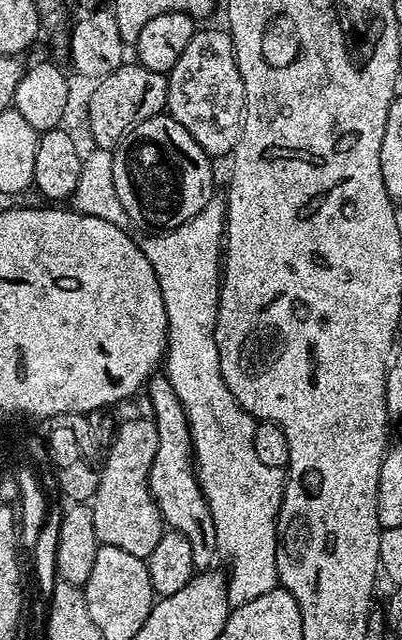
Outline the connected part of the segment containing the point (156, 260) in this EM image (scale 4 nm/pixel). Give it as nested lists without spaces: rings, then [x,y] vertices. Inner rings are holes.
[[[212,197],[190,220],[167,232],[152,232],[148,239],[140,242],[154,276],[158,276],[158,288],[162,288],[162,304],[166,304],[168,321],[168,349],[162,363],[162,373],[170,380],[174,394],[186,412],[192,437],[192,453],[196,464],[196,479],[200,481],[210,516],[214,516],[217,551],[228,561],[228,601],[233,607],[246,604],[257,596],[277,589],[278,568],[276,567],[276,517],[284,495],[284,470],[266,468],[254,452],[254,432],[257,419],[247,414],[240,401],[226,388],[222,376],[222,364],[216,343],[216,321],[220,303],[222,281],[222,251],[226,241],[226,206],[219,197]]]

